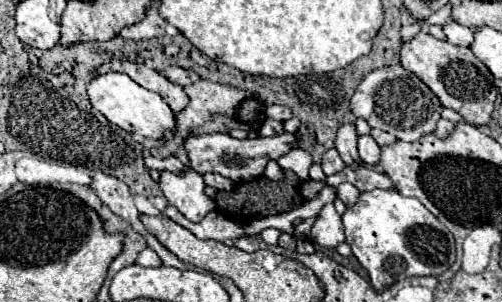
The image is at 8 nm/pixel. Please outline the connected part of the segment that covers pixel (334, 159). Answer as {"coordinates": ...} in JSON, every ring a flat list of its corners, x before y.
{"coordinates":[[331,148,331,150,327,150,327,152,323,154,321,166,323,166,323,172,325,172,327,176,331,176,331,174,337,174,337,172,341,172,341,170,345,168,345,162,341,160,339,152,337,152,335,148]]}

